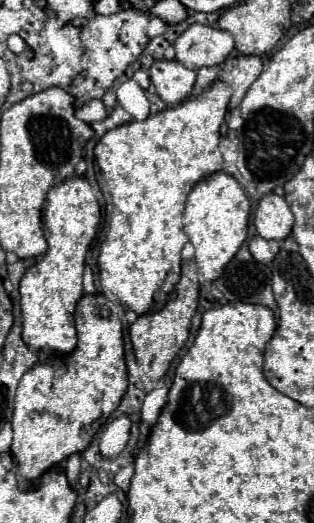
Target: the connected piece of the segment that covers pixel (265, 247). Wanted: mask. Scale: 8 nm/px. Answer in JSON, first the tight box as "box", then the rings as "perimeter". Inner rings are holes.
{"box":[249,235,279,263],"perimeter":[[[253,235],[251,241],[249,241],[249,251],[251,255],[259,261],[259,263],[269,263],[275,253],[279,251],[279,241],[273,241],[273,239],[263,239],[259,235]]]}

